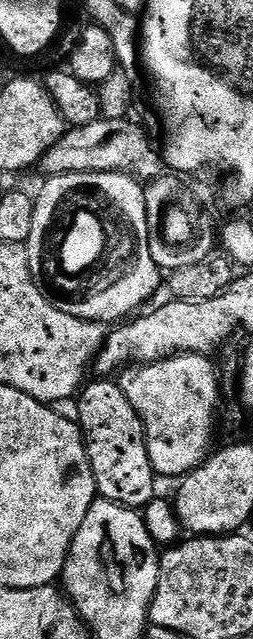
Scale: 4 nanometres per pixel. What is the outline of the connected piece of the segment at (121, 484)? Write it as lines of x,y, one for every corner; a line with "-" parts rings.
88,382
77,396
79,430
83,432
83,442
87,445
89,465
95,478
95,490
102,498
108,499
110,503
120,503
121,506
132,509
146,509
157,497
157,491
155,491
157,476
149,461
147,434
143,428
141,417
133,409
133,405
129,405
129,397
125,397
125,393
119,388
118,382
95,382
99,383

